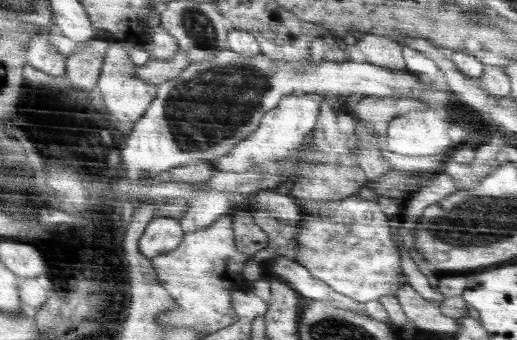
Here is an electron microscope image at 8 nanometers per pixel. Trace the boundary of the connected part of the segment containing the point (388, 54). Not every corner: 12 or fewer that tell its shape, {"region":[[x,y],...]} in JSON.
{"region":[[362,33],[355,45],[370,64],[406,70],[402,44]]}

